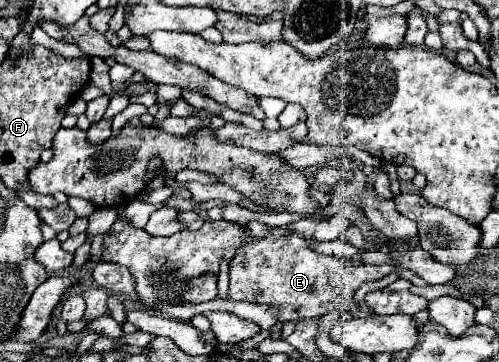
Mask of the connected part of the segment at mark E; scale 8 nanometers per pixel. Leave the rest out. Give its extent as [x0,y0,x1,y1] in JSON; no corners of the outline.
[230,228,394,322]

